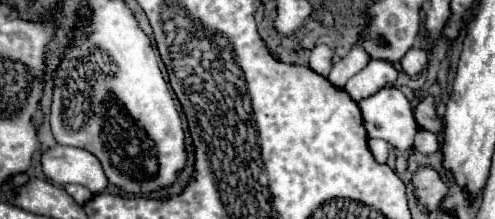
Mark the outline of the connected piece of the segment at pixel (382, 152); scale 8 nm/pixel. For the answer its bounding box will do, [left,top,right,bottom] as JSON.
[368,139,388,163]

